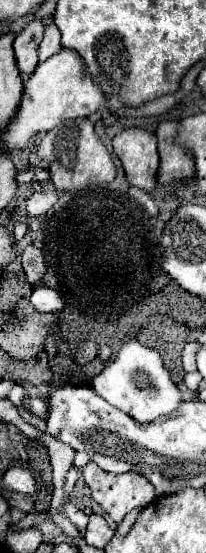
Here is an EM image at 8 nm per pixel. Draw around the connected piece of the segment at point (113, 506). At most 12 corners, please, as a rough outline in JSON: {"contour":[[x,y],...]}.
{"contour":[[82,468],[92,498],[120,524],[154,502],[152,484],[136,472]]}

